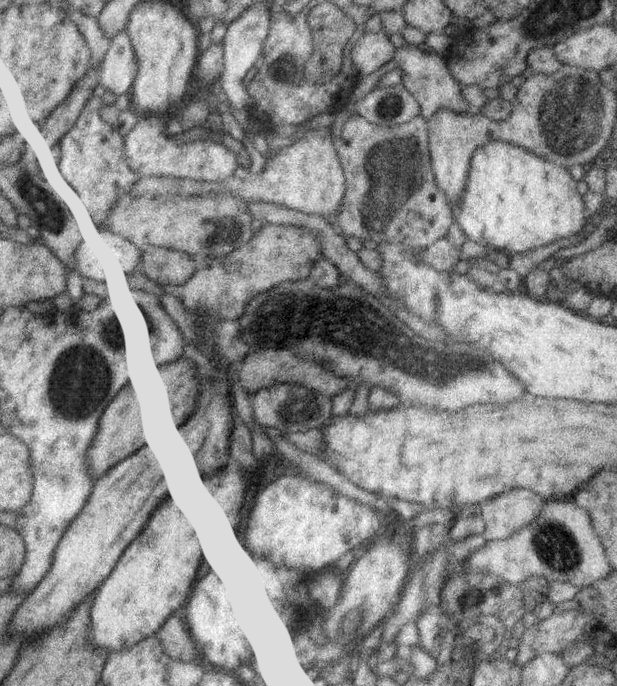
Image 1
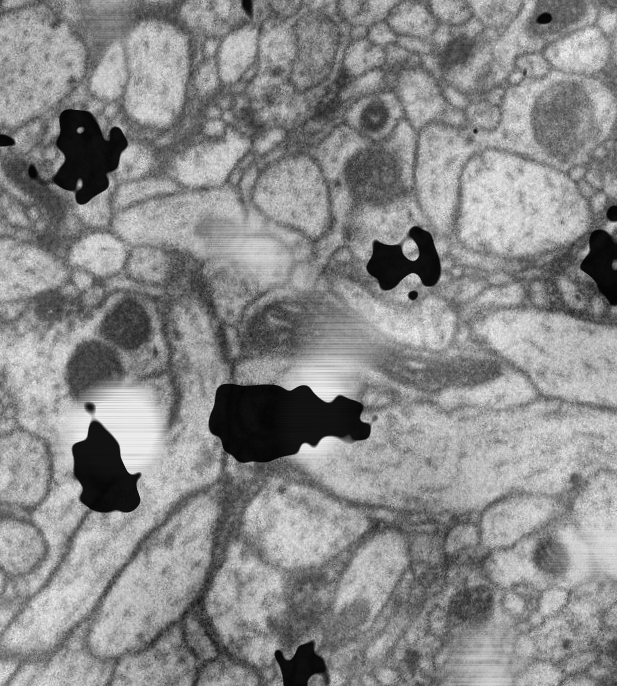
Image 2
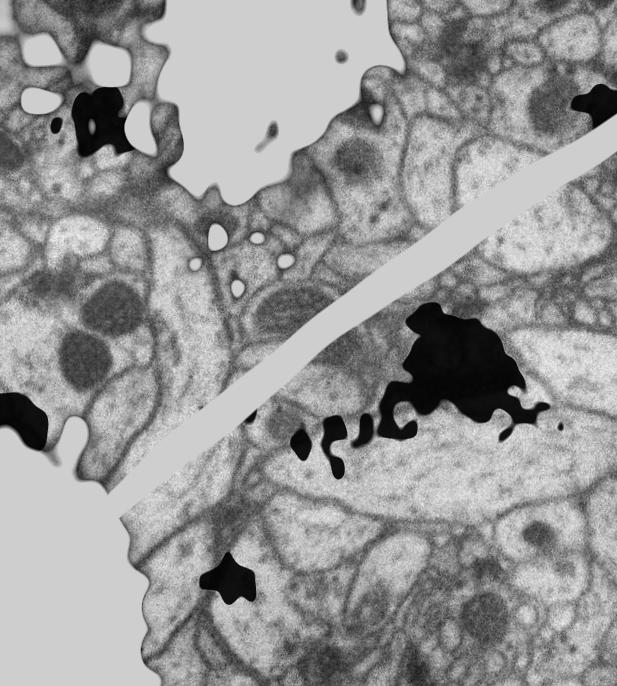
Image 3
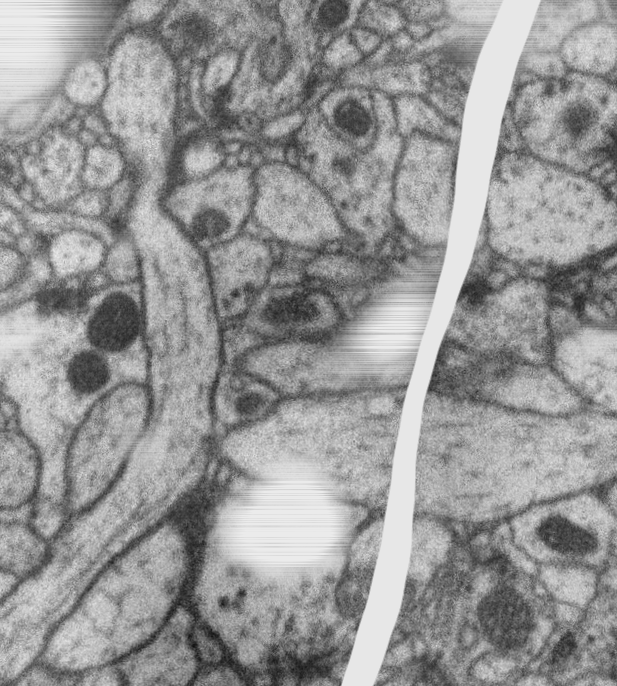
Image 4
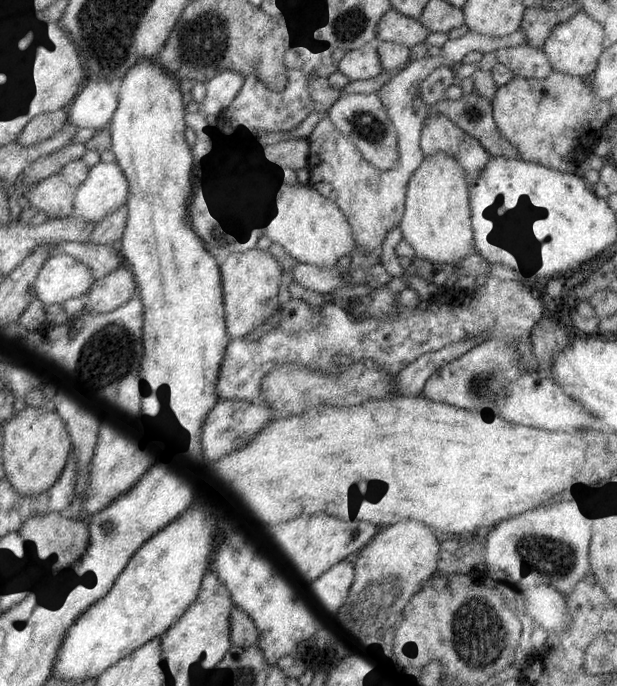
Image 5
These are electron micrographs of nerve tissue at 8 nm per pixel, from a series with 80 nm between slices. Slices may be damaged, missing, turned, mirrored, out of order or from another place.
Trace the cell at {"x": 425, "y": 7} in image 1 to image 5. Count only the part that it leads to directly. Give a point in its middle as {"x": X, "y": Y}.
{"x": 395, "y": 28}

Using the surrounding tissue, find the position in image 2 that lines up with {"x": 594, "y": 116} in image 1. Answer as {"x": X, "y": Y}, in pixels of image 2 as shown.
{"x": 585, "y": 121}

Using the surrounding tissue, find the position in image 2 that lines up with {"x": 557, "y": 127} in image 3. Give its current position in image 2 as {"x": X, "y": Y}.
{"x": 566, "y": 138}

